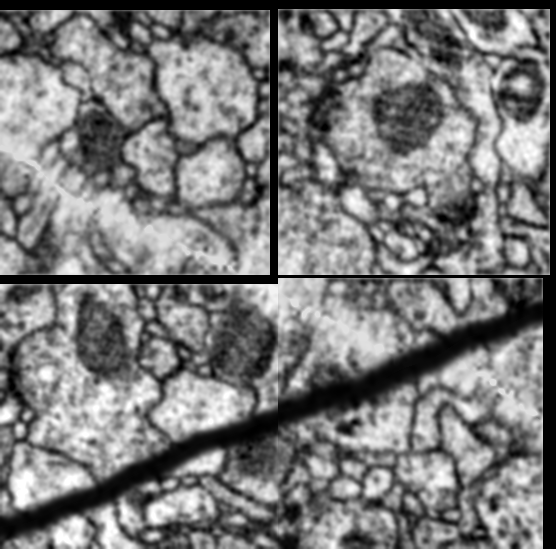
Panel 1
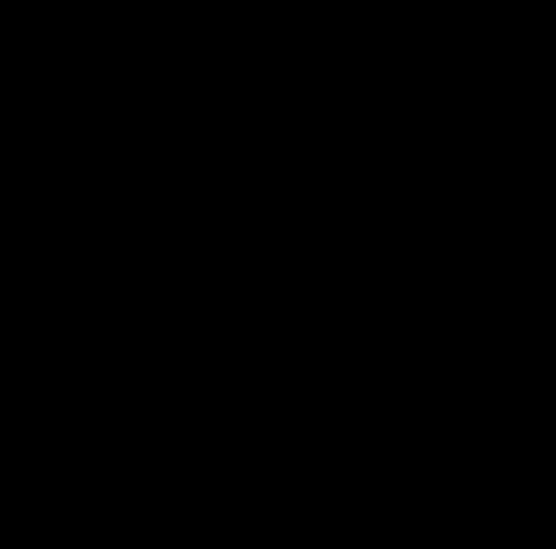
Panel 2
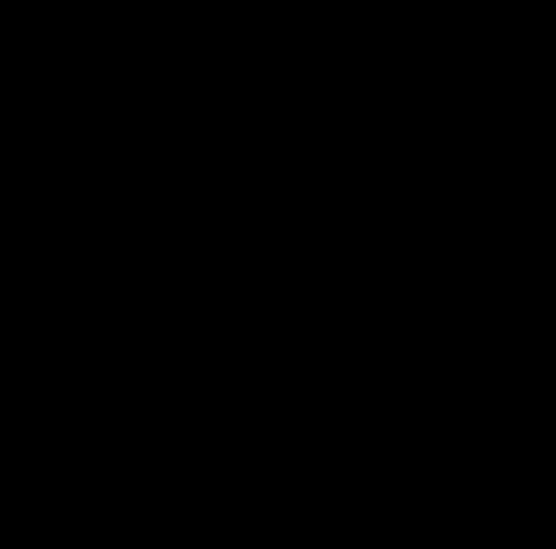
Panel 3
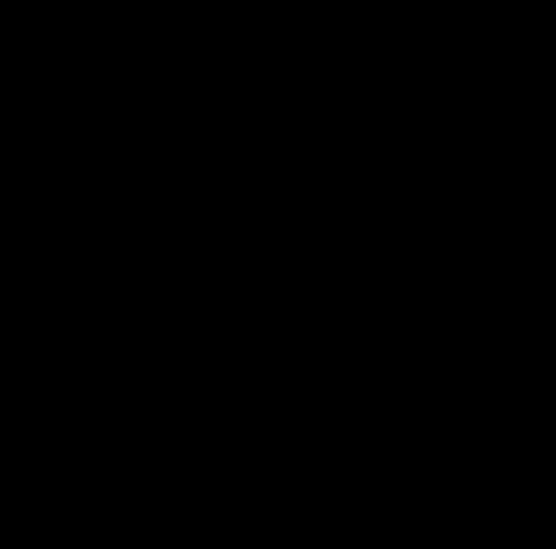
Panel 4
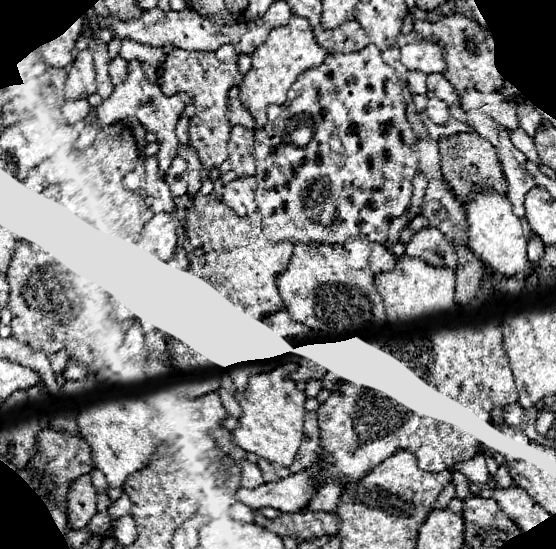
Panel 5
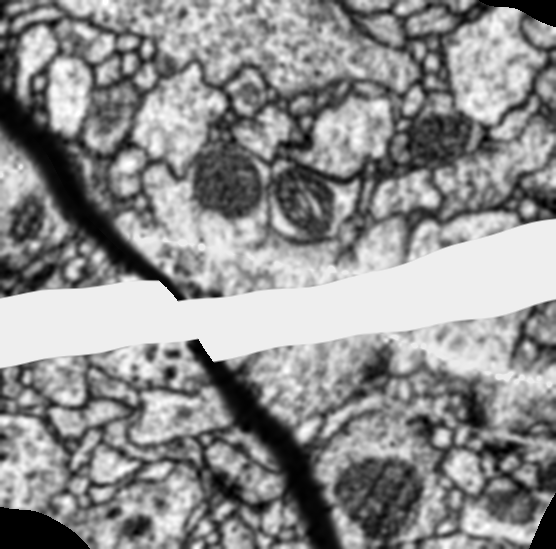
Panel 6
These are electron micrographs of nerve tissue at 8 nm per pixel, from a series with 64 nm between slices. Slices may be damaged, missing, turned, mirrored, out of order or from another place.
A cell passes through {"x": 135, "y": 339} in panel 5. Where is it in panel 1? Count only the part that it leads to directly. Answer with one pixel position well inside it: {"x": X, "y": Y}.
{"x": 303, "y": 149}

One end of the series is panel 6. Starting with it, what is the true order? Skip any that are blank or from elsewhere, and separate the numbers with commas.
6, 1, 5

